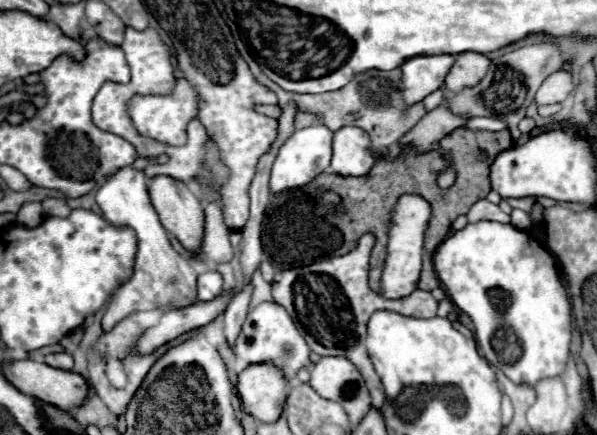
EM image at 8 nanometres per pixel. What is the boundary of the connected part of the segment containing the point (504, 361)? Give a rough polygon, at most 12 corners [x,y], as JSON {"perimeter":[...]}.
{"perimeter":[[468,223],[434,269],[484,357],[562,375],[570,301],[514,225]]}

